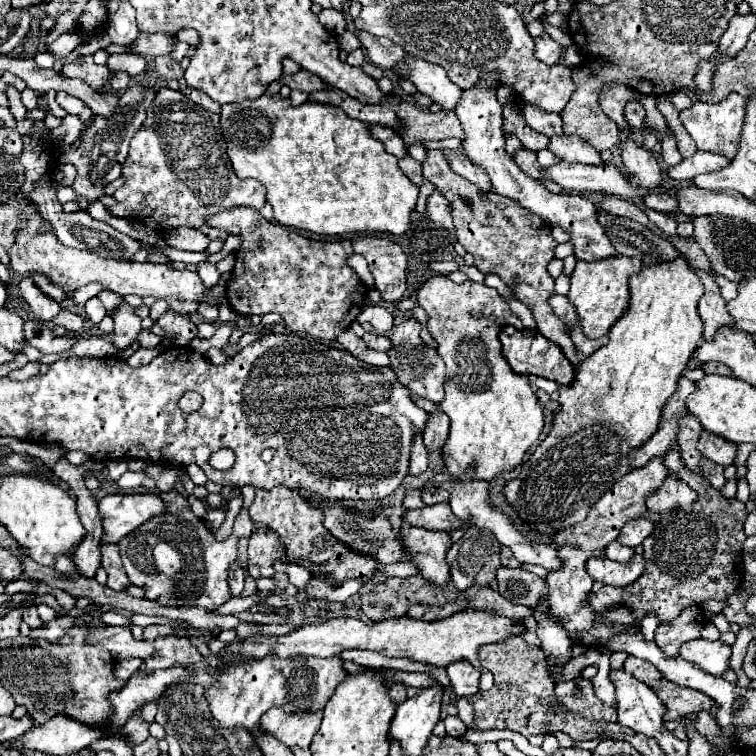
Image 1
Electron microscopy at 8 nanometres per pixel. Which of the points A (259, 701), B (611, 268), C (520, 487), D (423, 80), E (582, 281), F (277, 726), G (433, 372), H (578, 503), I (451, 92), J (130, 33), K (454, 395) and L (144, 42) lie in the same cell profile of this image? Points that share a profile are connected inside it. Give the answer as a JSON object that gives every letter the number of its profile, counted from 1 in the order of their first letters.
{"A":1,"B":2,"C":3,"D":4,"E":2,"F":5,"G":6,"H":3,"I":4,"J":7,"K":8,"L":9}

